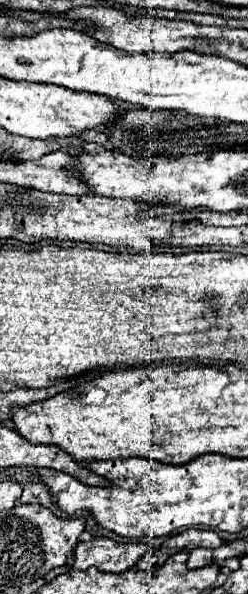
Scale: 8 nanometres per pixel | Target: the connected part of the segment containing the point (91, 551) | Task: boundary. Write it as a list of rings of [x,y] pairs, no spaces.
[[[93,537],[87,543],[75,547],[73,569],[97,567],[107,573],[123,573],[139,563],[139,559],[149,551],[147,543],[119,543],[107,537]]]

